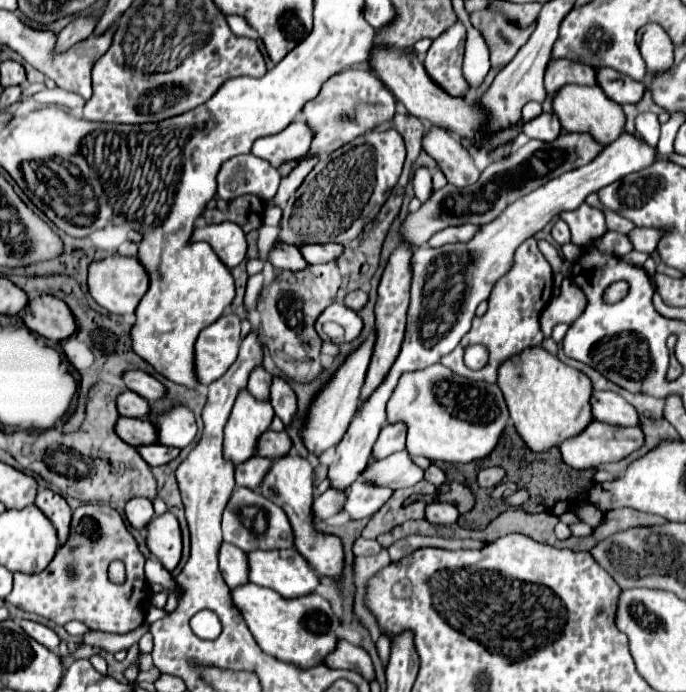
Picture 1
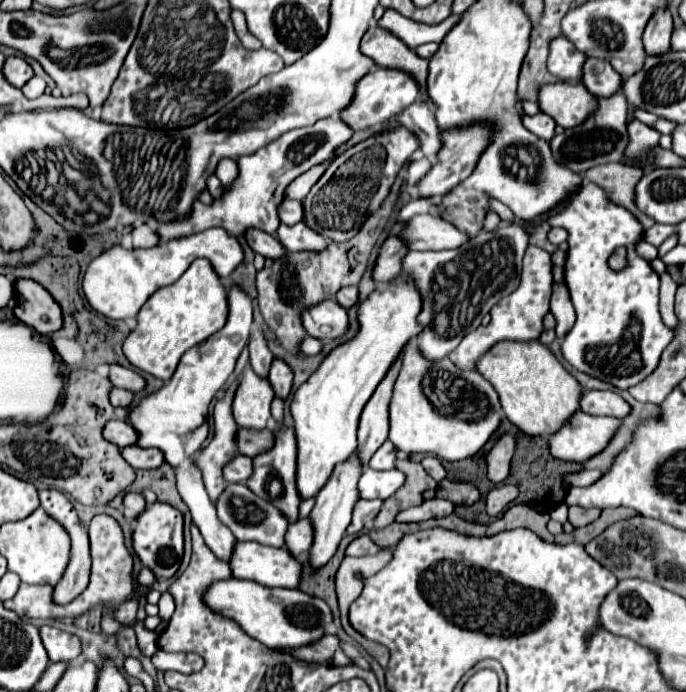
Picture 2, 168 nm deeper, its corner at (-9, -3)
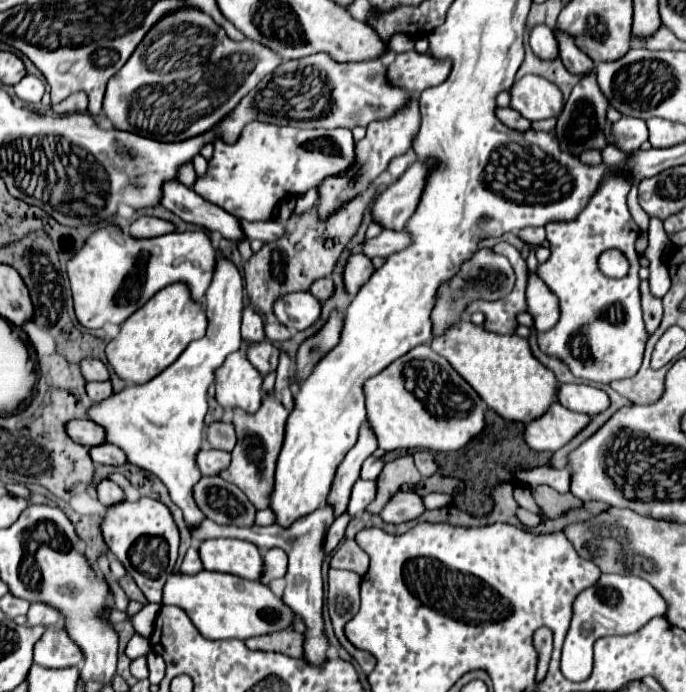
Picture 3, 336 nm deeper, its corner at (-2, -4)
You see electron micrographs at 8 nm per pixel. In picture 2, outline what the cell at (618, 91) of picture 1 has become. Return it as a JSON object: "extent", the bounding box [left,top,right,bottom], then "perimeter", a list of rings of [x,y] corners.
{"extent":[582,59,622,97],"perimeter":[[[586,59],[582,81],[598,97],[612,97],[622,89],[622,75],[604,59]]]}

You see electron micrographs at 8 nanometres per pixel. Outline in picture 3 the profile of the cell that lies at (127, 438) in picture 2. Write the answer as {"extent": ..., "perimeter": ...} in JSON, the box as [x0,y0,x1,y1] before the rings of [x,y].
{"extent":[65,418,105,448],"perimeter":[[[81,418],[81,420],[69,420],[65,424],[69,438],[75,438],[75,442],[91,448],[97,444],[105,442],[105,434],[103,428],[99,428],[95,422],[91,422],[89,418]]]}

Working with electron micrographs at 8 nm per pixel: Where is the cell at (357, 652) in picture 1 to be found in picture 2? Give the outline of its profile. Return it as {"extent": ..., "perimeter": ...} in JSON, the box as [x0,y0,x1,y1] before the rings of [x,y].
{"extent":[290,635,354,665],"perimeter":[[[326,635],[322,641],[318,641],[318,645],[310,645],[310,649],[298,649],[298,653],[290,655],[320,665],[354,665],[352,659],[342,651],[340,639],[336,635]]]}

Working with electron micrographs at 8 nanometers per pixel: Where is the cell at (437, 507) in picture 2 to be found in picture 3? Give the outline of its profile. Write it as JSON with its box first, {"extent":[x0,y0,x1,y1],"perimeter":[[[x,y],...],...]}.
{"extent":[381,490,425,524],"perimeter":[[[399,490],[397,494],[393,494],[393,498],[387,502],[387,506],[381,510],[381,518],[391,524],[401,524],[401,522],[409,522],[409,520],[421,516],[423,512],[425,512],[425,508],[423,508],[421,496],[417,496],[415,492]]]}

